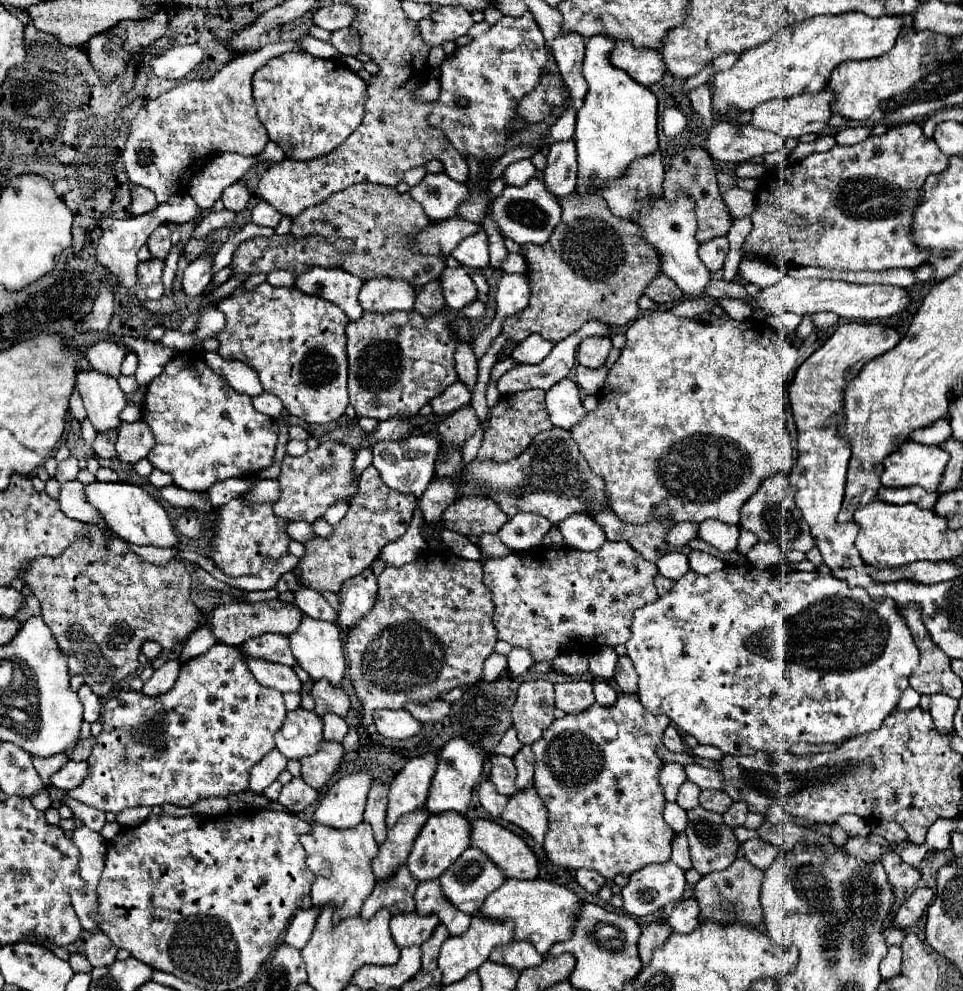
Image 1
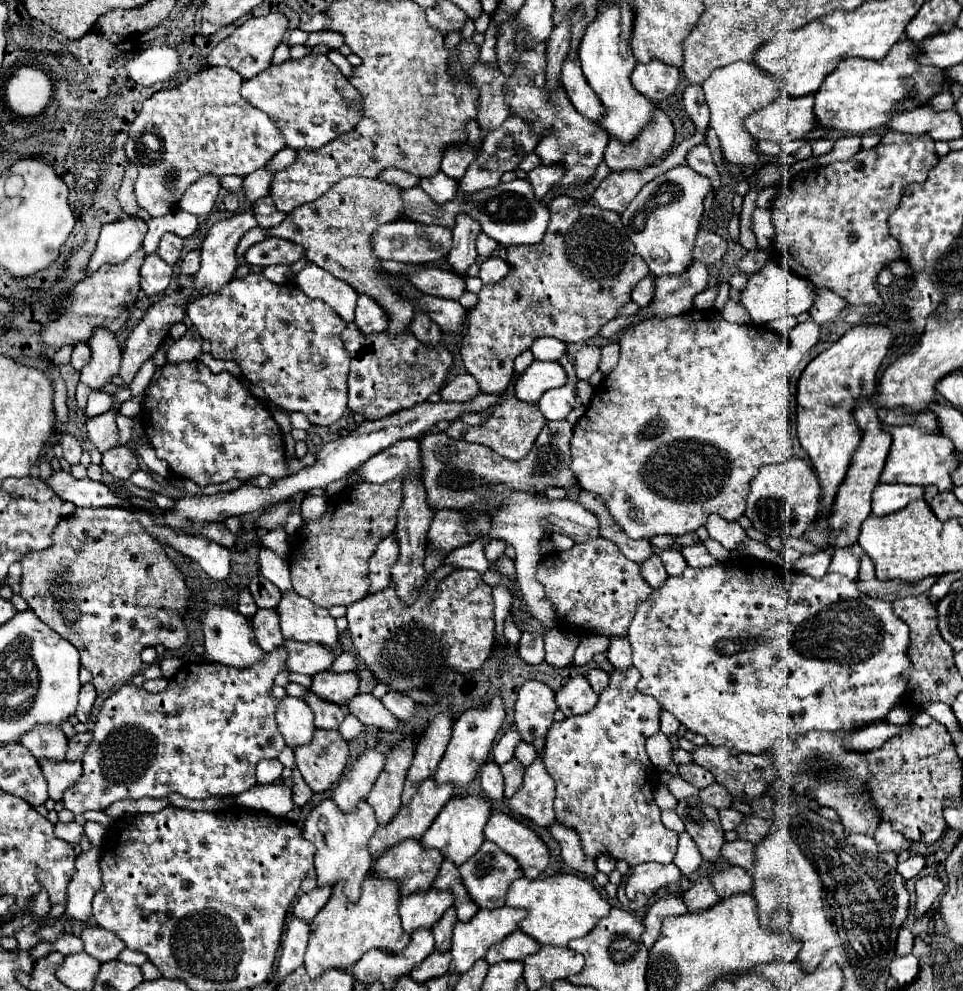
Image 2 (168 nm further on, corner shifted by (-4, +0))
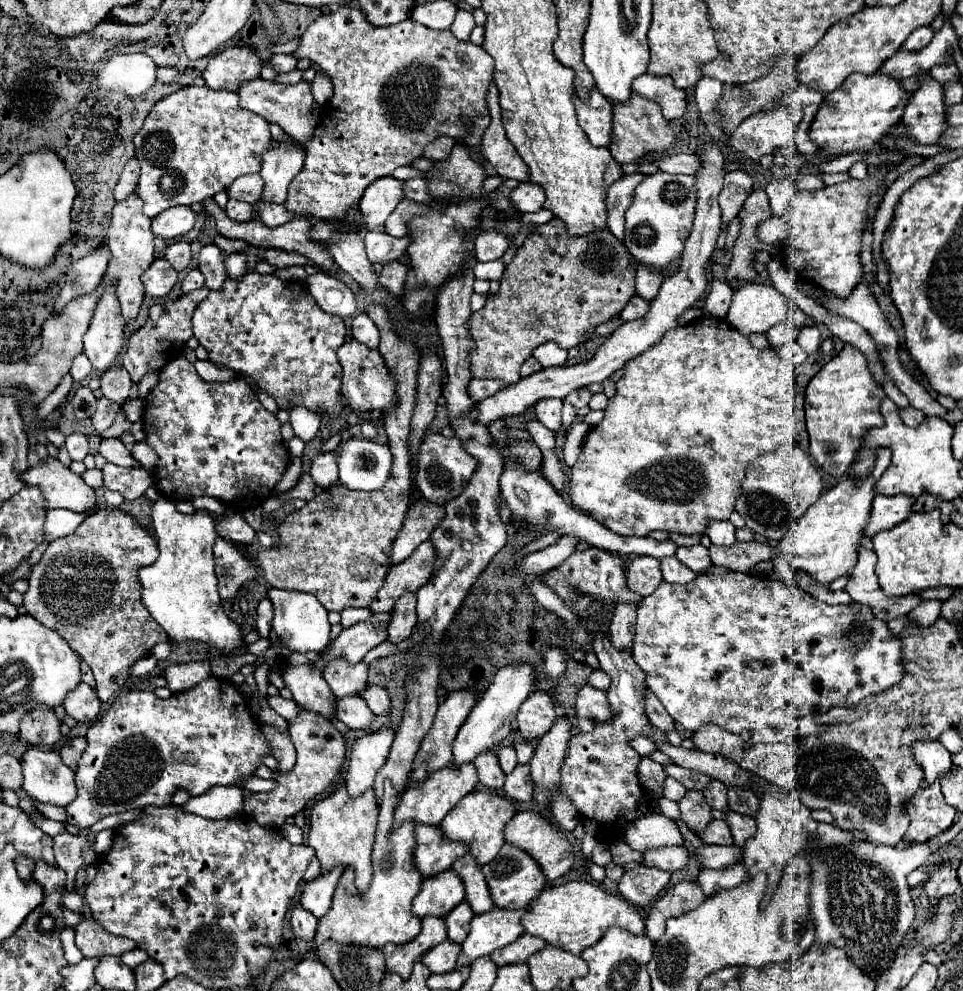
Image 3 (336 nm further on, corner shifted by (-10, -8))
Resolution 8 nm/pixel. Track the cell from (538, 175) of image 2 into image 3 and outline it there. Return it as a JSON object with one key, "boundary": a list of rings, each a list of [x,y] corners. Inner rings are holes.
{"boundary":[[[521,183],[517,189],[513,189],[509,193],[509,197],[521,213],[539,211],[543,207],[543,201],[545,201],[543,189],[539,185],[531,185],[531,183]]]}

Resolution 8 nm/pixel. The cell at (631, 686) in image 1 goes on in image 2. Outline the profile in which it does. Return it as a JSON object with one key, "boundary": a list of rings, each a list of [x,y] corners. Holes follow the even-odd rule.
{"boundary":[[[611,639],[607,659],[615,669],[631,669],[631,645],[627,639]]]}

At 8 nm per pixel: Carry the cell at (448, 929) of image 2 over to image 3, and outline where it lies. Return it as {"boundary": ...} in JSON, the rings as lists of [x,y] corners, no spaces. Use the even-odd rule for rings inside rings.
{"boundary":[[[461,901],[447,917],[445,917],[445,925],[447,925],[447,933],[449,933],[449,939],[455,941],[455,943],[463,943],[467,933],[469,933],[469,923],[473,919],[473,909]]]}

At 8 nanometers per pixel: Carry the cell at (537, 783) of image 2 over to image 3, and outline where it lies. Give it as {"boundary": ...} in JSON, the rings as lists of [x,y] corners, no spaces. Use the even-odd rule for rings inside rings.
{"boundary":[[[559,717],[555,725],[539,739],[531,765],[531,775],[535,781],[535,803],[547,805],[549,803],[549,787],[559,783],[559,771],[567,757],[567,747],[571,739],[573,723],[567,717]]]}

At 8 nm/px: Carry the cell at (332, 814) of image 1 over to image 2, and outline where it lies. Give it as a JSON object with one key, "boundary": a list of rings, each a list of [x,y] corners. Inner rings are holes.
{"boundary":[[[369,749],[363,755],[359,755],[333,791],[331,799],[335,801],[335,805],[343,813],[355,811],[357,803],[367,799],[383,765],[385,765],[385,757],[379,751]]]}

